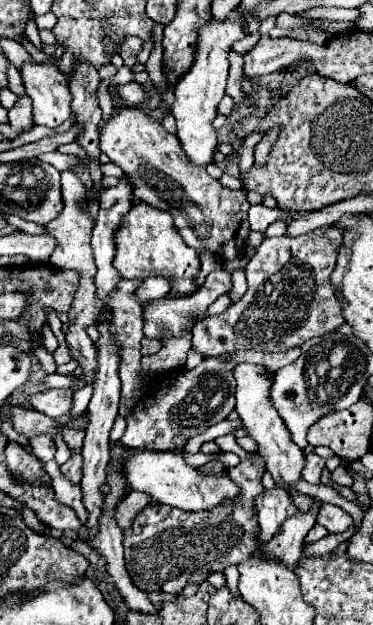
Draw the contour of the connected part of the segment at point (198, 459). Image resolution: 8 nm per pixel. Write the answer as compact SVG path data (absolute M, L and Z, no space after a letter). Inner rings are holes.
M177 449L175 451L184 456L186 463L188 465L195 468L198 468L206 464L207 462L214 460L219 455L219 452L221 452L221 451L218 451L216 453L208 454L208 455L203 454L202 452L199 452L197 454L190 455L190 454L184 453L182 449Z

